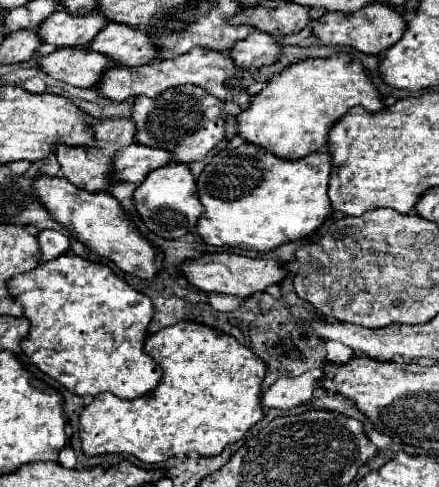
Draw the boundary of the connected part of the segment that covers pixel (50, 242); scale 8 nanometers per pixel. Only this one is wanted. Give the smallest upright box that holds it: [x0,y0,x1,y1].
[39,229,69,261]

